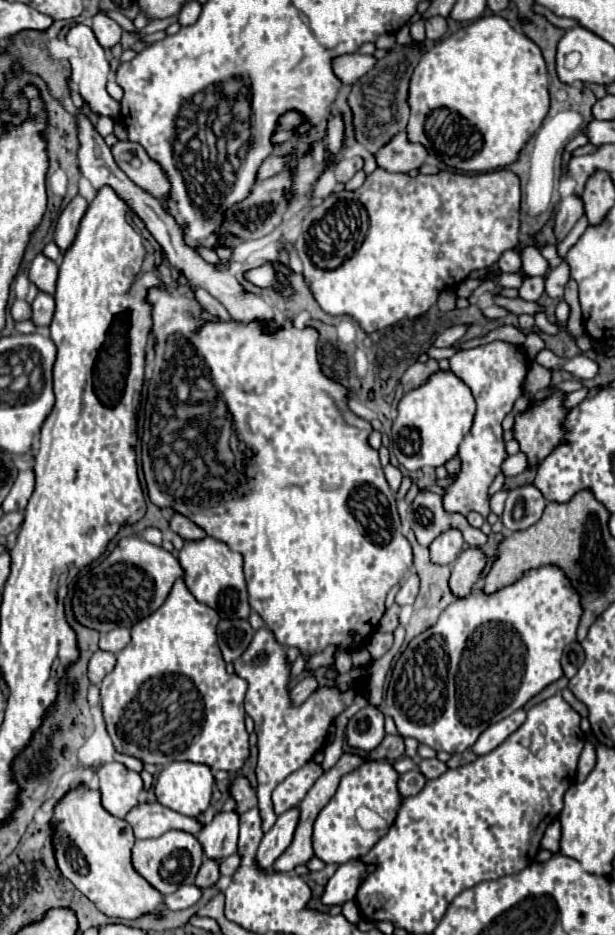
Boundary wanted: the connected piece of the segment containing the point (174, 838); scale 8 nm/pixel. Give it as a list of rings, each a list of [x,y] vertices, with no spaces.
[[[170,830],[158,838],[136,840],[132,848],[134,870],[162,894],[172,894],[182,884],[194,884],[202,860],[204,860],[204,852],[200,842],[190,832],[180,832],[180,830]]]

